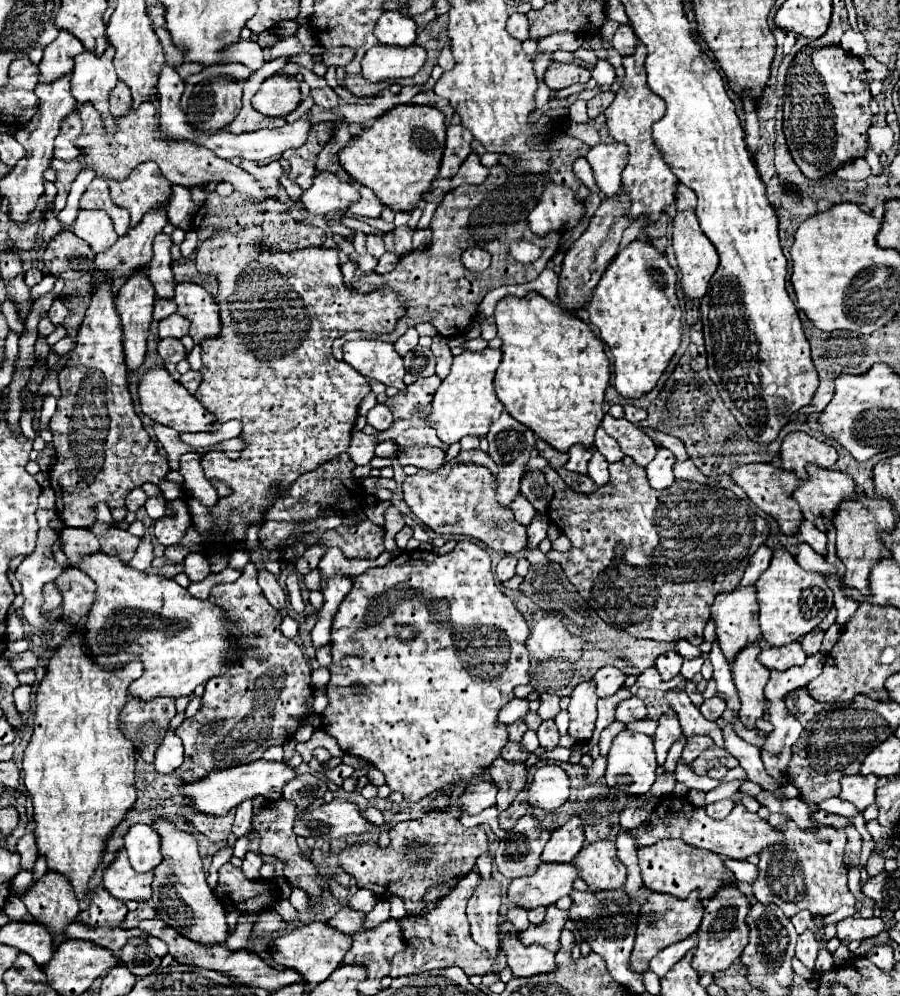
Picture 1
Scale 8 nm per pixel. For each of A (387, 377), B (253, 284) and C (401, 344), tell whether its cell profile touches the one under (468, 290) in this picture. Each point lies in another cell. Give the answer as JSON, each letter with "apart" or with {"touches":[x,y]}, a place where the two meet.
{"A":{"touches":[361,339]},"B":{"touches":[366,331]},"C":{"touches":[402,333]}}

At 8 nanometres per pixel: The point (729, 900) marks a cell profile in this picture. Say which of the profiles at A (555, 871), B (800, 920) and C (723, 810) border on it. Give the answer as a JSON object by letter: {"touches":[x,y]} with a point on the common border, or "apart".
{"A":"apart","B":"apart","C":"apart"}

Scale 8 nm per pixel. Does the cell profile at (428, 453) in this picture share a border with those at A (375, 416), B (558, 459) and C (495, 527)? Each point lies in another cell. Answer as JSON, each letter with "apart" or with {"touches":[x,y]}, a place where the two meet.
{"A":"apart","B":"apart","C":{"touches":[431,470]}}

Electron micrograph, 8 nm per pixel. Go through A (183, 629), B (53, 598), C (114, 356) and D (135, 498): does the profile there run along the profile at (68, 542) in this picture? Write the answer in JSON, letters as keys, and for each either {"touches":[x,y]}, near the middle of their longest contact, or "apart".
{"A":{"touches":[86,555]},"B":"apart","C":{"touches":[77,527]},"D":"apart"}

